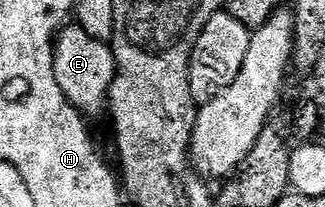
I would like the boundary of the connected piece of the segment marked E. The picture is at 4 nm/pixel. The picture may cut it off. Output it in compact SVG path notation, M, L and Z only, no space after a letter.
M70 24L59 33L54 47L54 75L60 92L83 116L98 114L107 109L110 86L119 73L114 61L113 49L107 43L96 40L77 24Z

